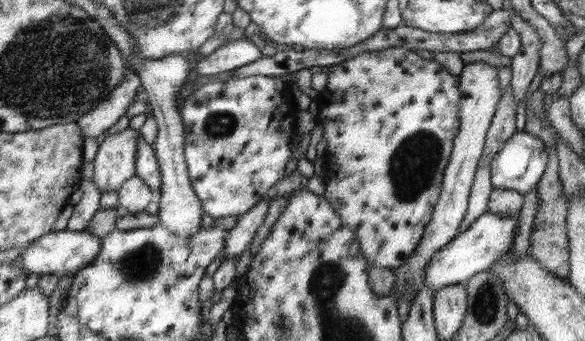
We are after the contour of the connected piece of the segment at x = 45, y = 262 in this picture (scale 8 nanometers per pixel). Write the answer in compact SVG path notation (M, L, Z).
M66 229L60 232L53 231L22 249L16 264L27 274L52 275L58 278L74 276L81 269L91 265L99 257L101 249L102 240L98 235L92 235L88 231L70 232Z

